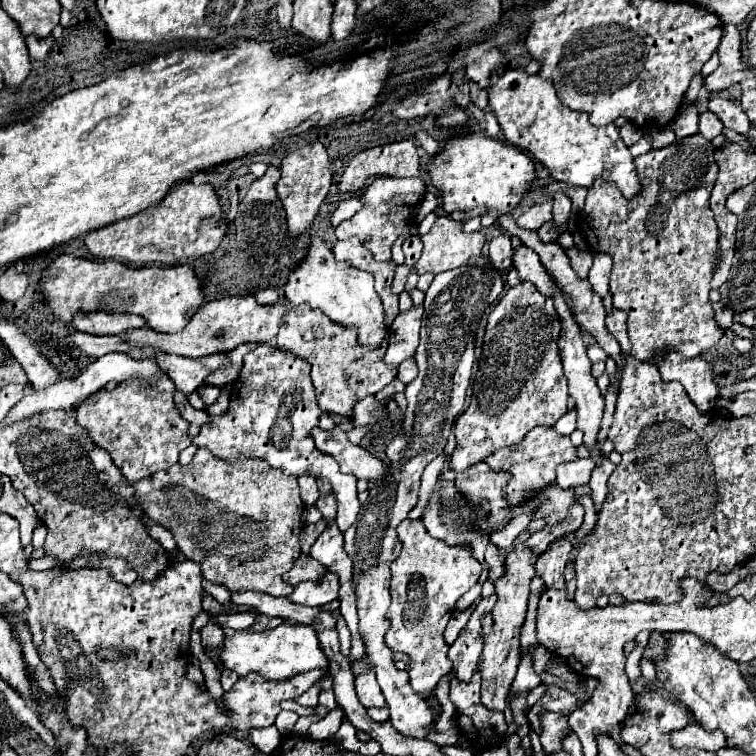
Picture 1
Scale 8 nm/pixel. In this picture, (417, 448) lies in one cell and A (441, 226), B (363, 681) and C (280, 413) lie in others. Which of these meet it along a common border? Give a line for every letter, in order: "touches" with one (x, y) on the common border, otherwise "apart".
A: touches (459, 266)
B: touches (378, 685)
C: touches (355, 520)

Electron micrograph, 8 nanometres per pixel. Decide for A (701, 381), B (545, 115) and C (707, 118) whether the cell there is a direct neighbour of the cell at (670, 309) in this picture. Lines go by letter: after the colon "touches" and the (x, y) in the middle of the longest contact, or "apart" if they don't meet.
A: touches (678, 355)
B: touches (617, 187)
C: touches (704, 137)

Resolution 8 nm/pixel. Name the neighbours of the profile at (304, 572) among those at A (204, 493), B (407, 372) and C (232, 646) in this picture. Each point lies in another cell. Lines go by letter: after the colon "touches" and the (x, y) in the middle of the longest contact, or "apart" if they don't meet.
A: touches (288, 570)
B: apart
C: apart

